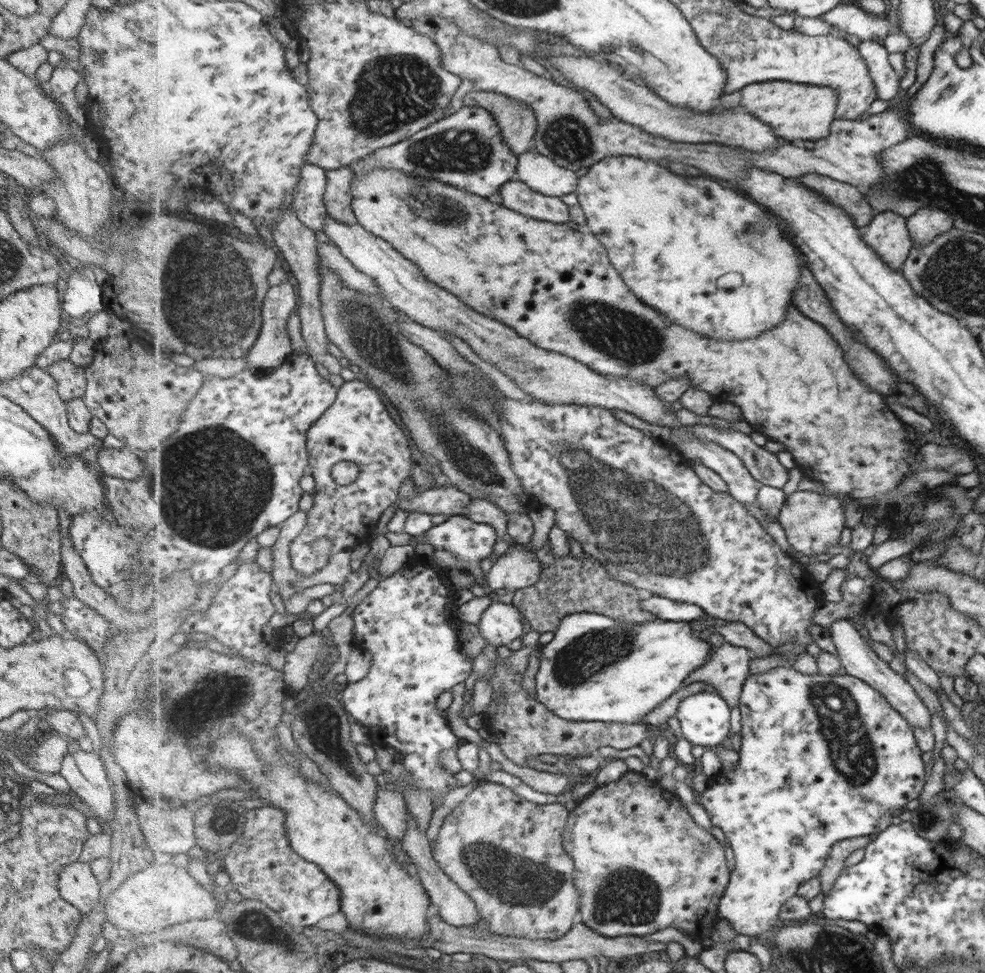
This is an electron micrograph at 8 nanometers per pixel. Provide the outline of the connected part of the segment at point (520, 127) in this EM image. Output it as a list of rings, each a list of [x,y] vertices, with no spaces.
[[[473,89],[462,101],[464,106],[484,107],[493,113],[504,129],[503,135],[511,150],[520,155],[534,150],[533,136],[537,132],[537,118],[527,104],[513,99],[503,93]]]

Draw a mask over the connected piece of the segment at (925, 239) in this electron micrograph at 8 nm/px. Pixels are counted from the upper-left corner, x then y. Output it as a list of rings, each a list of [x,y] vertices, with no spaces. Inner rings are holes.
[[[928,206],[907,217],[907,229],[913,244],[928,245],[938,234],[947,233],[952,226],[952,215],[940,207]]]

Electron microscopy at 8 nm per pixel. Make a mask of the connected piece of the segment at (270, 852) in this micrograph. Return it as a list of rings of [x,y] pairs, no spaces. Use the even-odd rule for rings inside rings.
[[[269,805],[264,809],[254,809],[251,815],[252,817],[247,822],[247,832],[235,842],[226,857],[227,873],[244,899],[261,900],[268,908],[277,911],[281,919],[293,927],[313,926],[327,916],[342,912],[340,886],[329,878],[329,875],[318,864],[305,860],[292,847],[288,830],[285,828],[288,812]]]

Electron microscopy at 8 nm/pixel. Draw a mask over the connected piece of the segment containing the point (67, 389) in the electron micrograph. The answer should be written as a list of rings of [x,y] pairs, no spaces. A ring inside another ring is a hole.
[[[69,358],[57,360],[57,362],[47,365],[44,369],[55,381],[59,398],[62,398],[65,404],[72,398],[80,398],[84,393],[84,369],[75,366],[73,362],[69,361]]]

